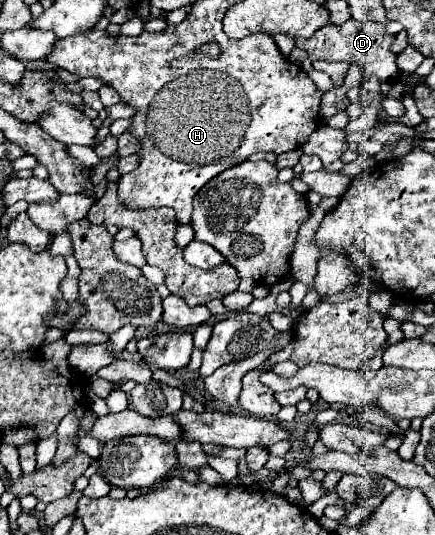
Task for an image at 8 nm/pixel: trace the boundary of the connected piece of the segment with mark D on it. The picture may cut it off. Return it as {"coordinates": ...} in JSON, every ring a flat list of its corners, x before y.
{"coordinates":[[347,19,347,21,345,21,345,23,341,23,341,25,333,25,333,23,329,23,329,25,321,27,321,29,319,29,319,31,315,31,315,33,313,33,313,37,309,37,309,39,295,39,295,45,297,45,297,47,301,47,301,49,305,49,305,51,309,53,309,59,311,59,311,61,315,61,315,59,323,59,323,61,345,61,345,63,349,63,349,66,351,64,357,64,362,66,363,73,362,73,361,88,362,90,367,91,367,93,370,93,370,91,373,91,373,89,367,90,365,88,365,82,363,82,364,79,375,77,380,81,391,81,391,83,395,83,395,81,399,79,399,75,401,75,401,73,399,73,399,67,397,67,397,55,395,55,395,53,391,51,391,45,393,45,393,41,395,41,395,37,393,37,393,35,389,35,389,33,385,31,385,27,383,27,381,23,373,23,373,21,365,21,365,23,361,23,361,21,357,21,357,19]]}

